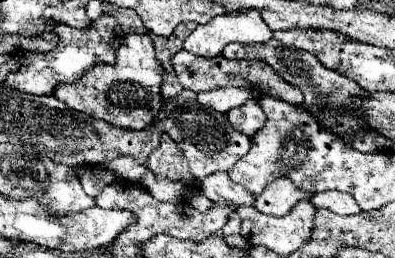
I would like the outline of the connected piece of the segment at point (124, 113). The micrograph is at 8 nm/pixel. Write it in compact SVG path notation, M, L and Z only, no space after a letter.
M127 35L119 47L119 61L115 65L99 63L91 67L73 85L61 83L55 87L53 97L67 103L71 109L103 119L117 127L143 129L147 127L161 109L161 79L163 67L155 57L153 41L149 35Z

